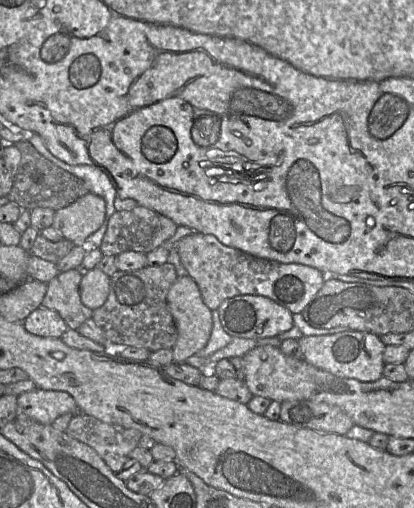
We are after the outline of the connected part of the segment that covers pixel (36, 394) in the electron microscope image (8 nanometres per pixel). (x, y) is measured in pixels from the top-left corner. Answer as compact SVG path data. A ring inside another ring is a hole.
M35 388L17 399L17 415L26 415L41 424L52 425L59 416L79 413L74 398L67 392Z

